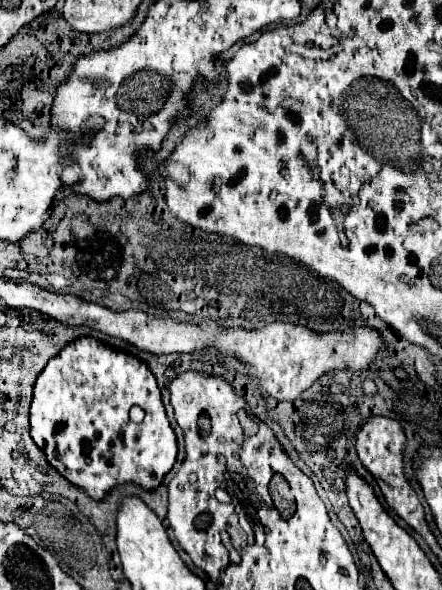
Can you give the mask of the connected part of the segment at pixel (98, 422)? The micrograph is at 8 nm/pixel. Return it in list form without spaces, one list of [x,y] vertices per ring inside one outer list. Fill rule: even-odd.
[[[96,338],[72,340],[72,344],[66,344],[54,358],[50,358],[38,374],[30,407],[30,434],[38,448],[44,450],[48,462],[94,500],[100,500],[122,482],[136,482],[146,490],[154,490],[172,470],[178,454],[176,434],[168,422],[152,370],[134,354],[116,350]],[[134,404],[142,406],[146,412],[140,424],[130,420],[130,408]]]

